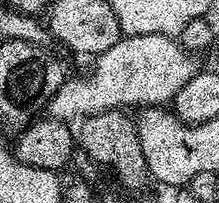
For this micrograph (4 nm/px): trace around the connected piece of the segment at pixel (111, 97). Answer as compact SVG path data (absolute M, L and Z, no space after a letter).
M166 33L133 35L120 37L109 51L94 58L88 73L80 77L68 76L63 86L52 95L46 112L58 121L78 122L106 109L130 110L130 105L138 107L163 107L174 102L177 91L193 79L197 72L196 58L179 46L174 36Z

